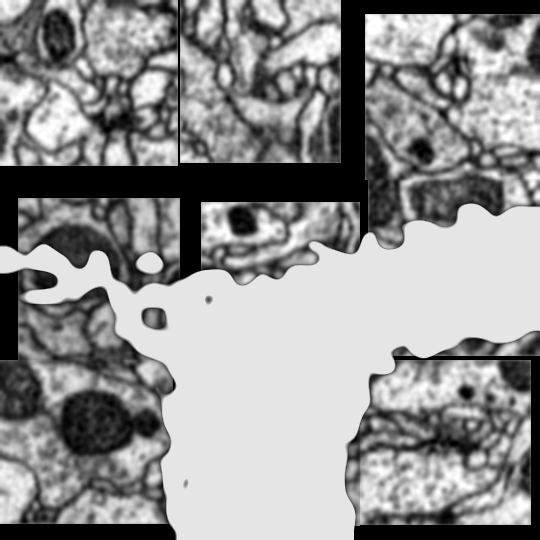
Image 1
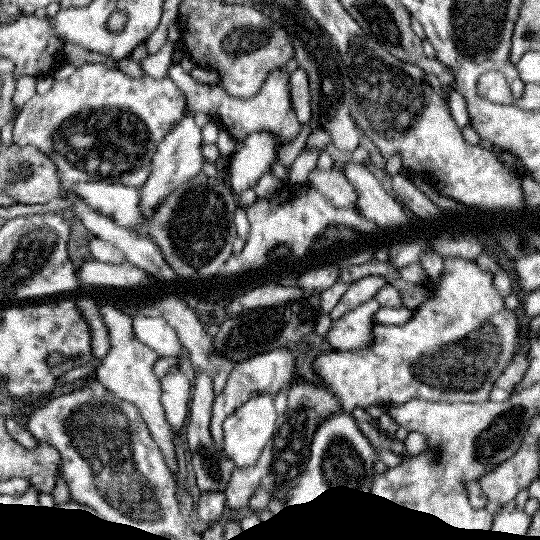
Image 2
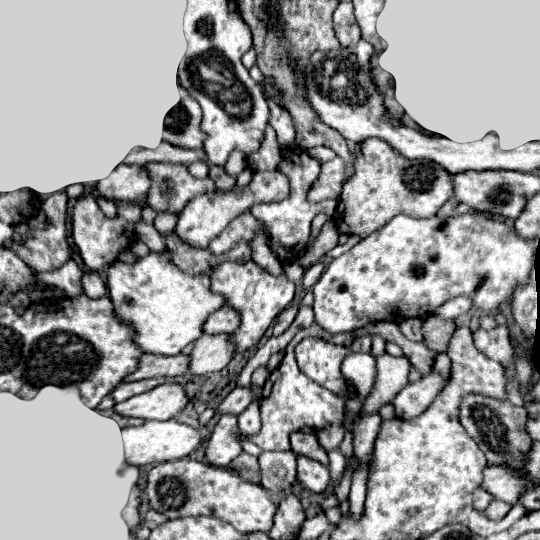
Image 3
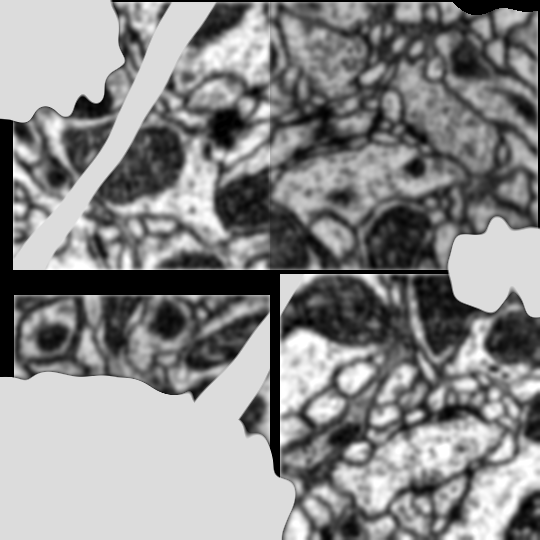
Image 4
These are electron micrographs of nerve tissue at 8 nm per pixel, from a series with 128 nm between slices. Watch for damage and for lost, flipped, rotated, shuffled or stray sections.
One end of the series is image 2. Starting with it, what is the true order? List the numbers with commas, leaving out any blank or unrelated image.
2, 4, 1, 3

